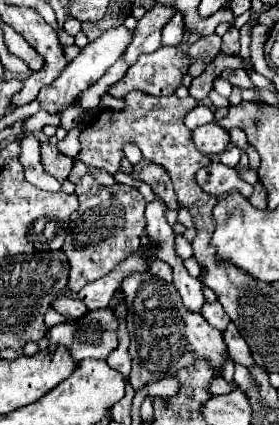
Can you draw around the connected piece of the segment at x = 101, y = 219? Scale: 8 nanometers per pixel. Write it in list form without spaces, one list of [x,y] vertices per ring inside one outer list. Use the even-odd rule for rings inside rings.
[[[85,175],[77,183],[75,195],[79,197],[79,209],[71,215],[69,231],[61,251],[69,259],[69,283],[67,289],[71,293],[79,293],[79,289],[103,275],[107,275],[119,261],[123,261],[131,251],[139,247],[141,233],[145,229],[145,199],[137,187],[129,185],[99,185],[91,175]]]

